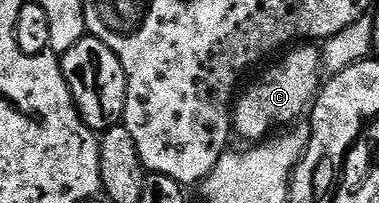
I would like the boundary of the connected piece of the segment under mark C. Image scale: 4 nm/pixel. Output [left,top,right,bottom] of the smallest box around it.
[231,44,323,144]

